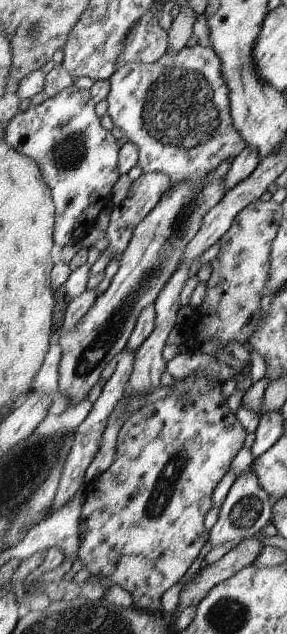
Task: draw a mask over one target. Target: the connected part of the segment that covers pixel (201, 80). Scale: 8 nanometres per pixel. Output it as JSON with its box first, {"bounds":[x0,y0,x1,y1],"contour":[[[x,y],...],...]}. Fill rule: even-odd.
{"bounds":[107,43,246,194],"contour":[[[198,43],[192,48],[185,48],[179,54],[168,53],[165,58],[157,63],[141,63],[141,62],[124,62],[119,70],[109,78],[111,80],[111,94],[107,98],[109,104],[109,116],[119,134],[123,134],[129,138],[129,141],[135,142],[140,149],[140,166],[144,169],[144,173],[167,172],[173,178],[173,186],[169,188],[166,194],[169,194],[173,188],[177,188],[183,182],[197,182],[206,177],[210,172],[217,169],[223,162],[235,159],[243,148],[246,148],[241,134],[235,130],[232,118],[230,116],[230,98],[228,82],[223,80],[223,66],[221,66],[220,57],[217,56],[212,47],[200,46]]]}

